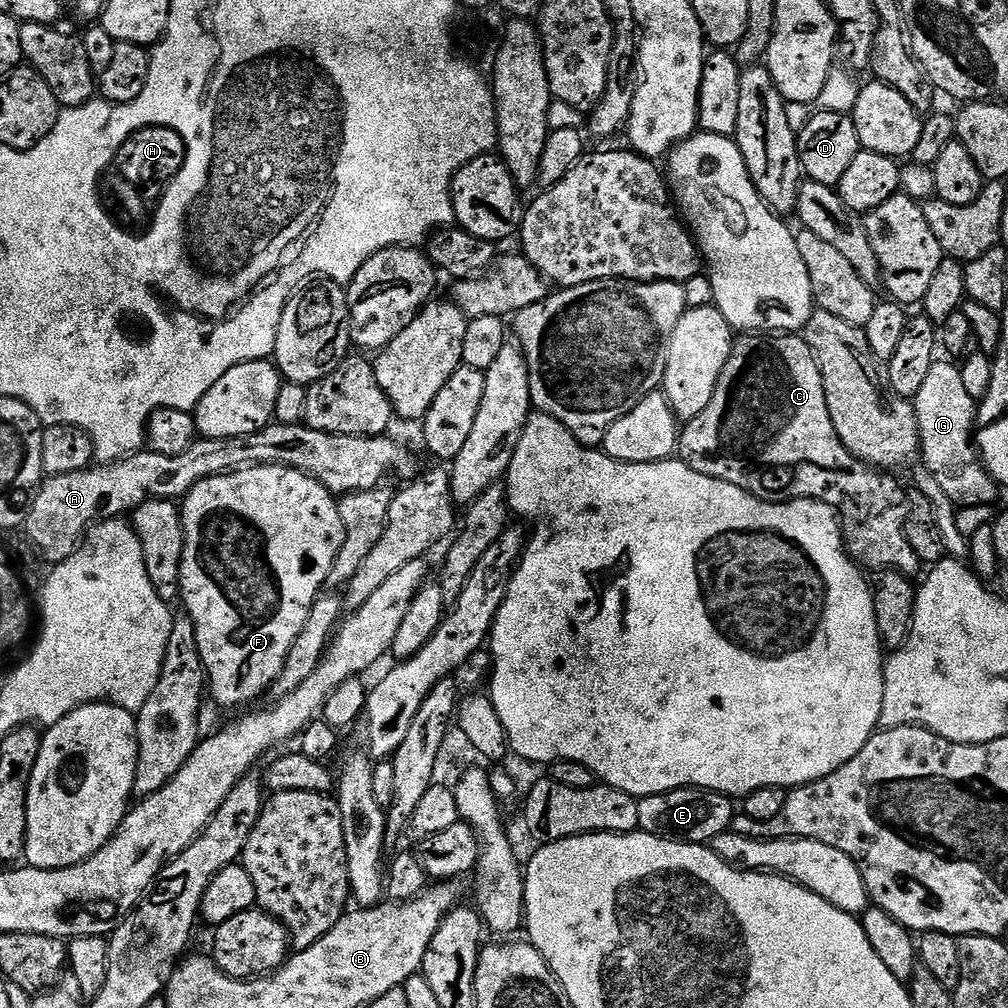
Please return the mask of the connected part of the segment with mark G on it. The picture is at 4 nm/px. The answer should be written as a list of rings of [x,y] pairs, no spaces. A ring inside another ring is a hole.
[[[937,359],[913,404],[918,418],[921,461],[946,496],[962,510],[994,503],[1000,488],[979,458],[975,446],[978,404],[967,393],[959,367],[953,361]]]

